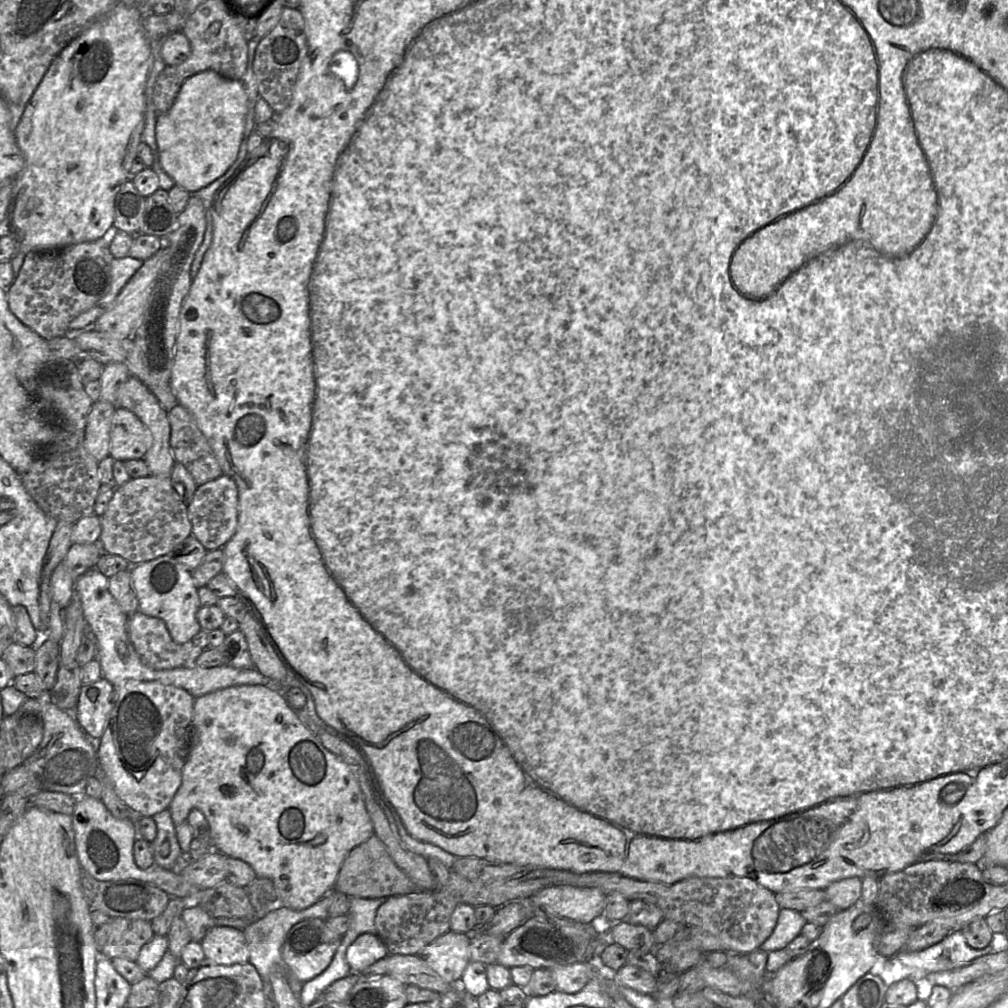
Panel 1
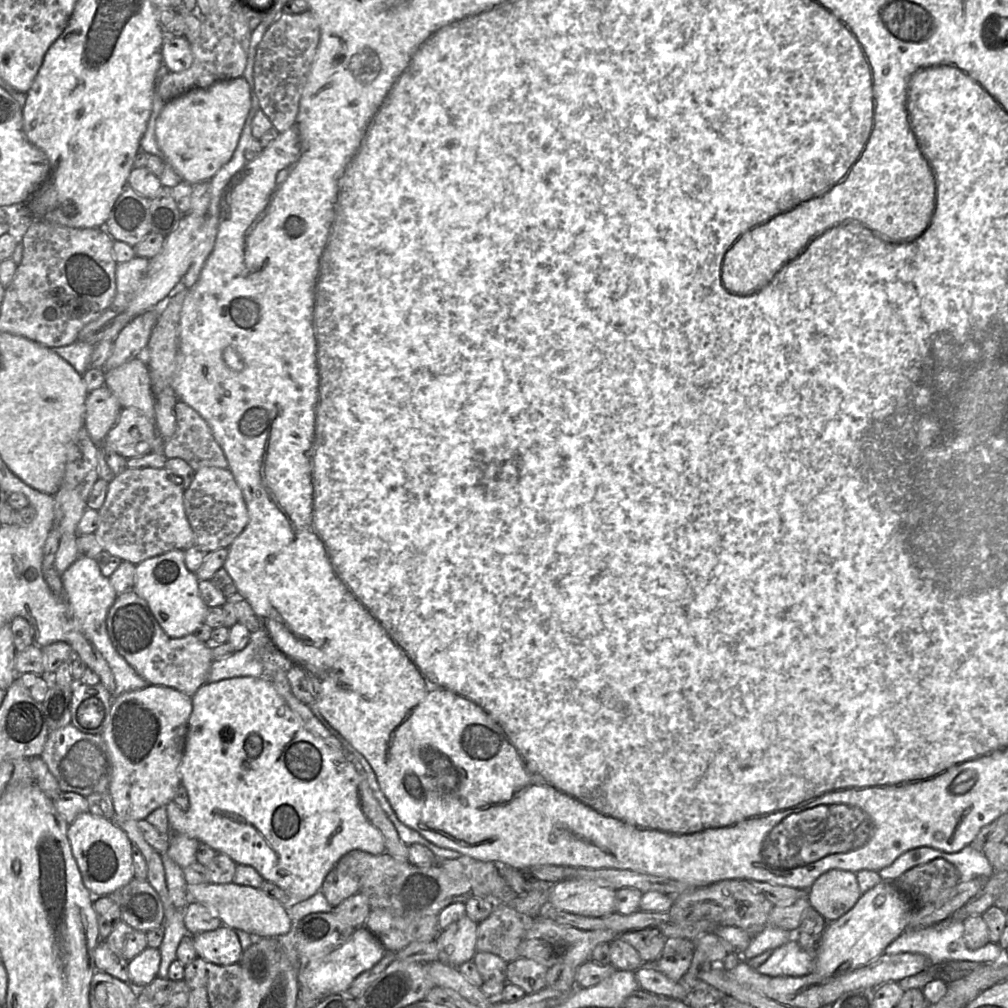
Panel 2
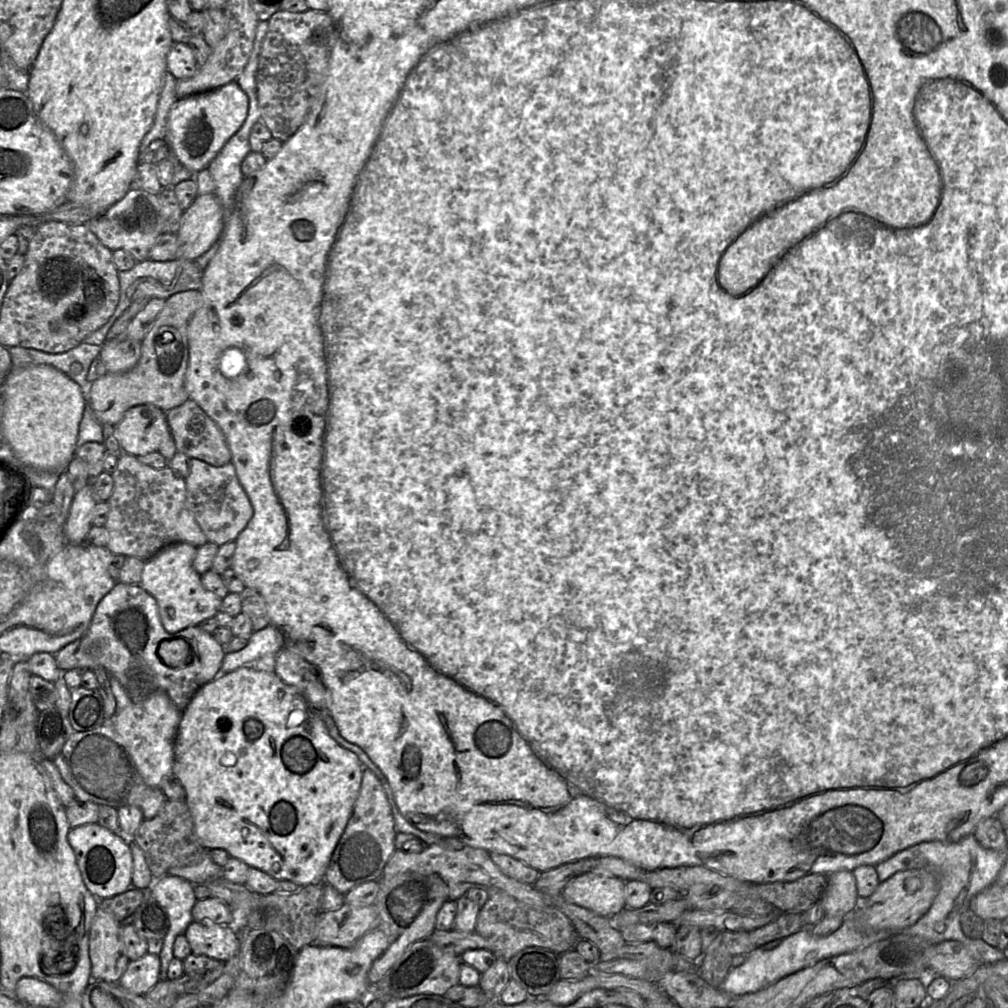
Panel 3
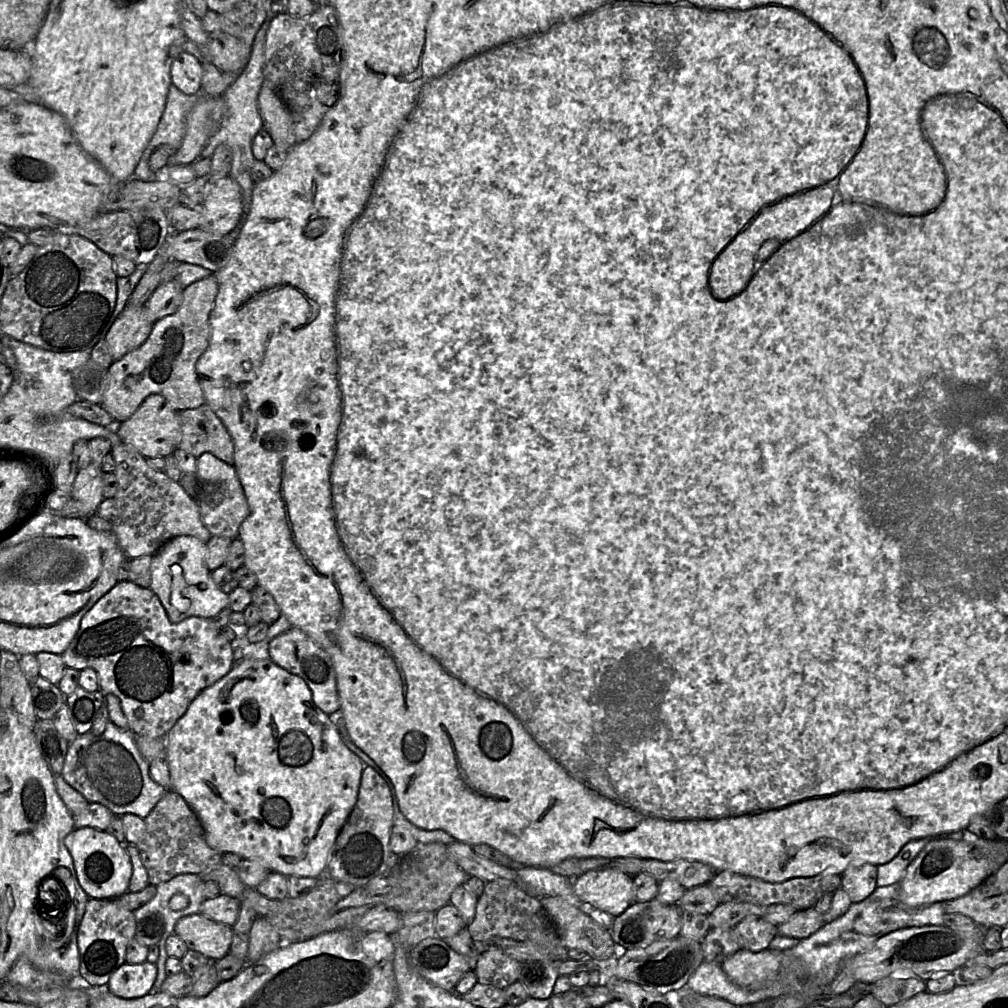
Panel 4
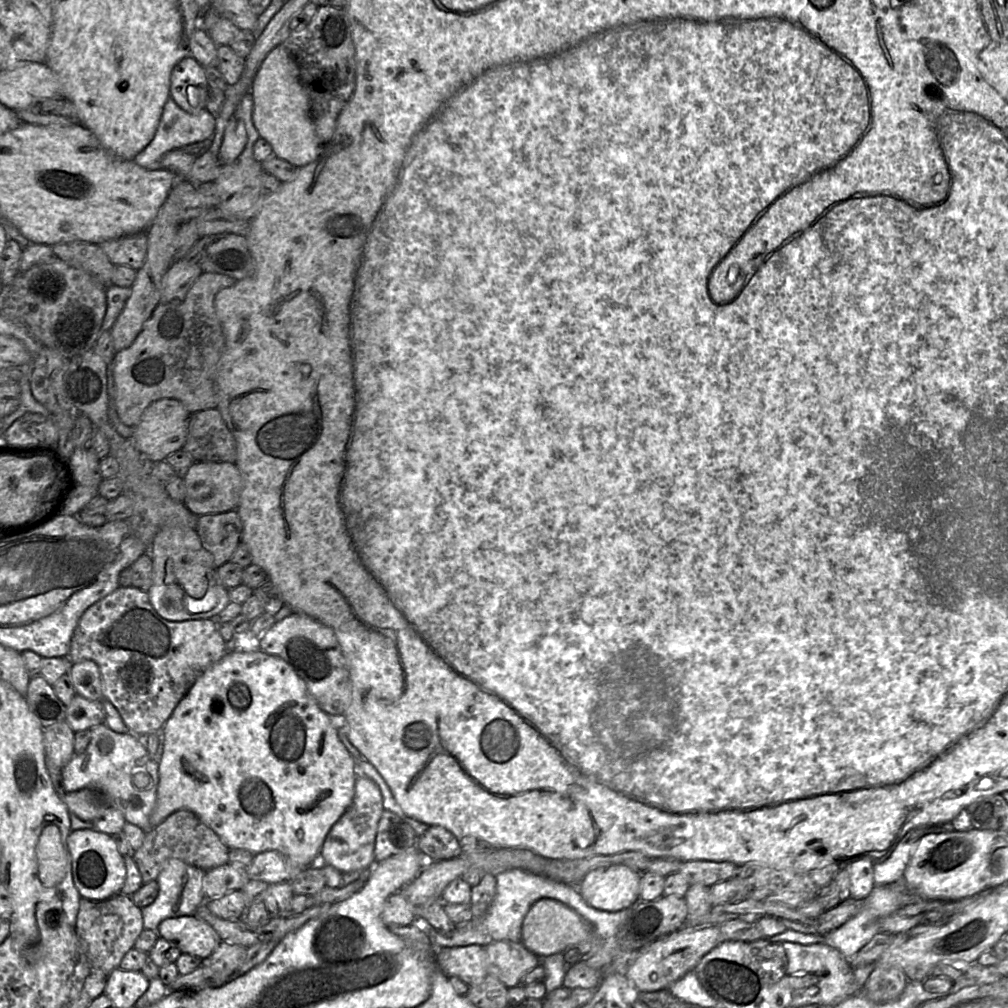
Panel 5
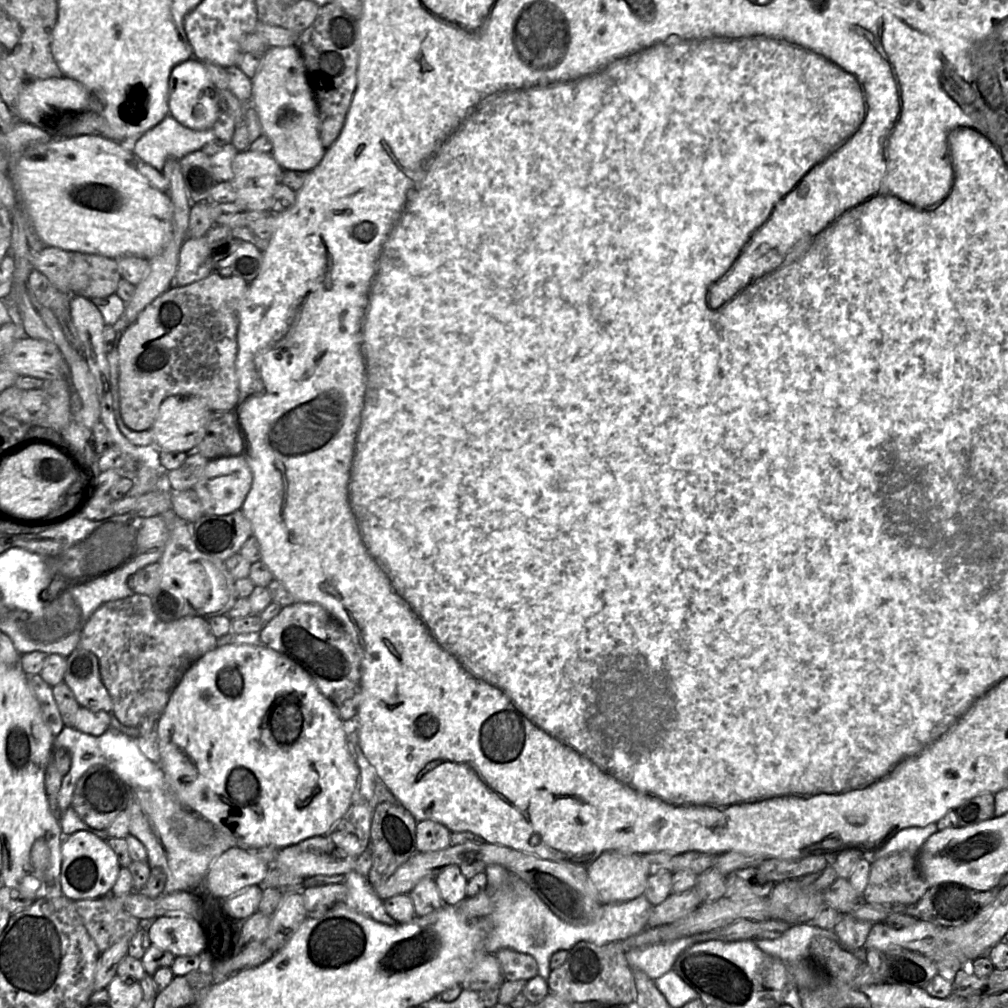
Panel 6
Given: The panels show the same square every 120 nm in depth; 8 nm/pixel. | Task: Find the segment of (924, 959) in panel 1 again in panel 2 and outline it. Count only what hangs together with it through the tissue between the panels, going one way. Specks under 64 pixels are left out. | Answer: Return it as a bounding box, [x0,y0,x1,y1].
[884,918,1004,965]

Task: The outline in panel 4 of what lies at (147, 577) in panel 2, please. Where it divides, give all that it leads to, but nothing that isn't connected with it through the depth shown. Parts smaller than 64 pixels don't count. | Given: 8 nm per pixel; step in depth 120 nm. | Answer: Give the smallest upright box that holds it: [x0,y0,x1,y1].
[150,536,229,623]

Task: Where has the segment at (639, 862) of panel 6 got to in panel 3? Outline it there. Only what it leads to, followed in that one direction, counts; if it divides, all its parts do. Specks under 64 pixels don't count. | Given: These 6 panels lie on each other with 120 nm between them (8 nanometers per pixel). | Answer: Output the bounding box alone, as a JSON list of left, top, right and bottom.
[561,873,626,917]

